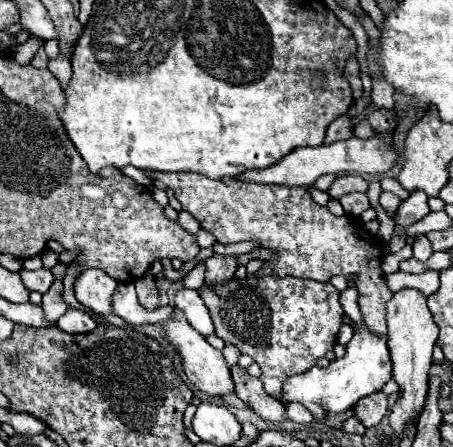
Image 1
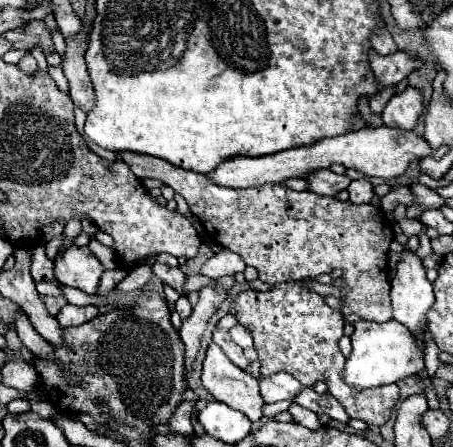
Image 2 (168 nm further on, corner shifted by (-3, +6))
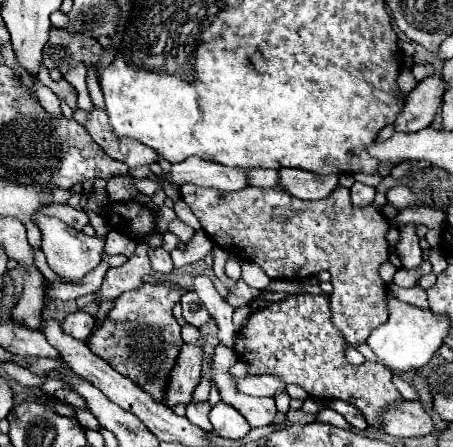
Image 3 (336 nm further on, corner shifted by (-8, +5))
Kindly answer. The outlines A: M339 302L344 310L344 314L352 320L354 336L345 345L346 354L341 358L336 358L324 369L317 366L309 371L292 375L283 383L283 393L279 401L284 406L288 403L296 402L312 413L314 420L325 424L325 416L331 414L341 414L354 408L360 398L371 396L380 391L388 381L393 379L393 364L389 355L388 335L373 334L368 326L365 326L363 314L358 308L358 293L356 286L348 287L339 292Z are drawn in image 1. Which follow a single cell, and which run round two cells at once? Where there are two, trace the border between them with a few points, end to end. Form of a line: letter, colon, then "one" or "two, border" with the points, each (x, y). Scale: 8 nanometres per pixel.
A: one

